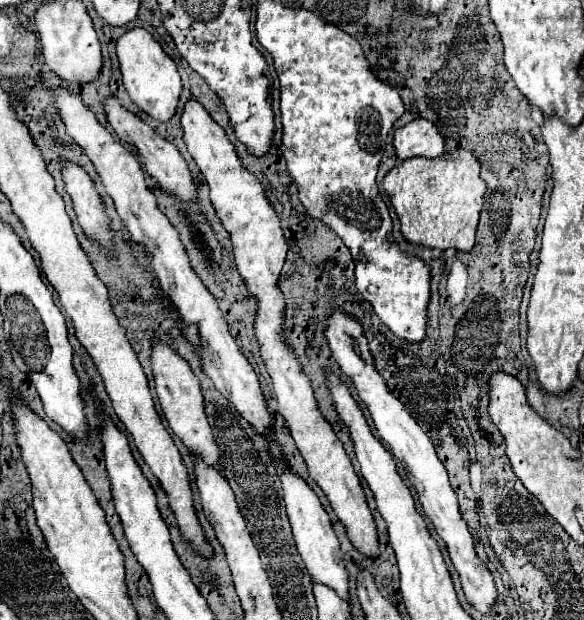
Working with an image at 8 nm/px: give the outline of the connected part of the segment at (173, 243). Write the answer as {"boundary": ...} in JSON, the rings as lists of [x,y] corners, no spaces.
{"boundary":[[[59,91],[57,93],[57,109],[59,109],[59,115],[61,115],[65,127],[67,127],[67,133],[83,147],[83,151],[93,161],[93,165],[105,185],[105,191],[115,201],[115,209],[117,209],[125,229],[131,233],[131,241],[137,245],[143,245],[147,249],[147,255],[151,257],[153,273],[159,279],[163,293],[175,305],[183,323],[197,325],[201,347],[203,347],[201,361],[203,361],[205,375],[211,377],[217,391],[223,397],[227,397],[243,417],[247,417],[247,421],[253,425],[253,429],[259,435],[273,433],[271,431],[271,417],[265,407],[259,379],[257,379],[251,363],[239,351],[235,339],[231,337],[229,325],[227,325],[215,297],[207,291],[203,281],[191,269],[185,247],[179,241],[179,233],[169,223],[169,219],[163,215],[163,211],[159,209],[153,191],[145,183],[145,175],[143,175],[143,169],[141,169],[137,157],[133,153],[129,153],[121,143],[117,143],[117,139],[103,125],[99,125],[95,115],[87,109],[87,105],[83,105],[83,101],[77,95],[71,95],[67,91]]]}

